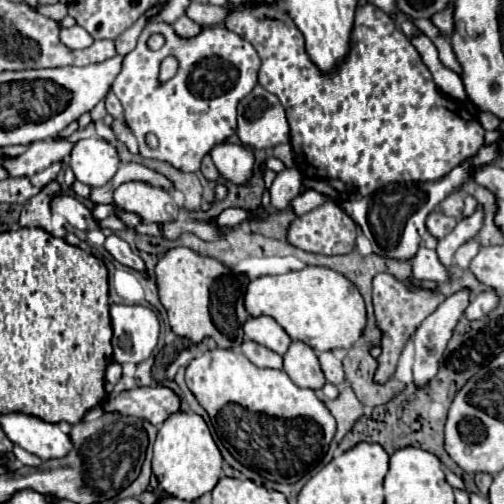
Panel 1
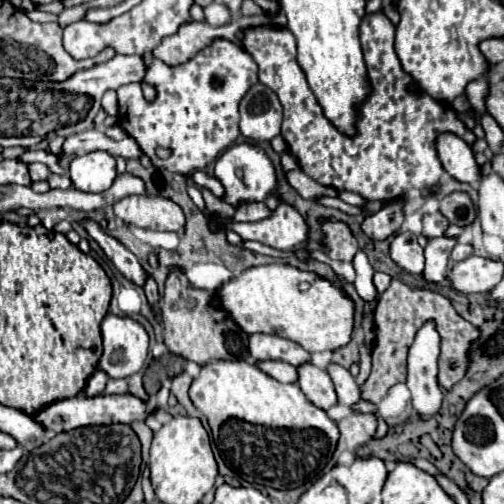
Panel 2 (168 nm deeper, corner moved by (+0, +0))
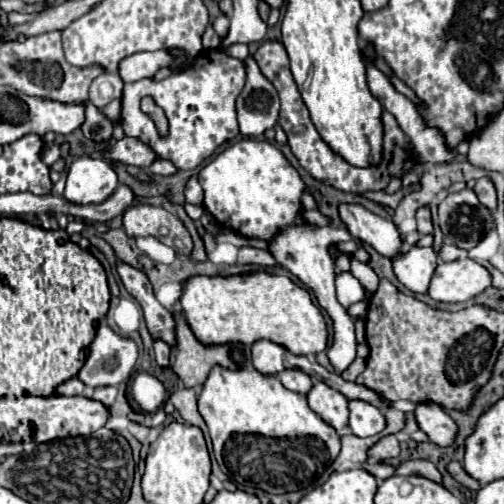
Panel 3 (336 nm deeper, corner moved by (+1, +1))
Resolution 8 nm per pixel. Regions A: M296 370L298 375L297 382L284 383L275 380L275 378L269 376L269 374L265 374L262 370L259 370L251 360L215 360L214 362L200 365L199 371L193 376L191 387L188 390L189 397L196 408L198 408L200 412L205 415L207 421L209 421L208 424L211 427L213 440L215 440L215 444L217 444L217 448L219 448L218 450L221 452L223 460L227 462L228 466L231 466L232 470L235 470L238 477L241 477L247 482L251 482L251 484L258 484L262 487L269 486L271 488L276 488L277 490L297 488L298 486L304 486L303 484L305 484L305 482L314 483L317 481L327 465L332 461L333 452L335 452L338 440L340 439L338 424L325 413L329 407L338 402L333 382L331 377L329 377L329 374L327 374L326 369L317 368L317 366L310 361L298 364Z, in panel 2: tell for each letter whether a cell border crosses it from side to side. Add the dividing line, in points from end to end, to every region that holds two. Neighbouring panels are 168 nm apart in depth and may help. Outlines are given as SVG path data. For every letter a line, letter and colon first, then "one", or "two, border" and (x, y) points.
A: two, border (296, 382), (300, 390), (313, 403), (325, 411)

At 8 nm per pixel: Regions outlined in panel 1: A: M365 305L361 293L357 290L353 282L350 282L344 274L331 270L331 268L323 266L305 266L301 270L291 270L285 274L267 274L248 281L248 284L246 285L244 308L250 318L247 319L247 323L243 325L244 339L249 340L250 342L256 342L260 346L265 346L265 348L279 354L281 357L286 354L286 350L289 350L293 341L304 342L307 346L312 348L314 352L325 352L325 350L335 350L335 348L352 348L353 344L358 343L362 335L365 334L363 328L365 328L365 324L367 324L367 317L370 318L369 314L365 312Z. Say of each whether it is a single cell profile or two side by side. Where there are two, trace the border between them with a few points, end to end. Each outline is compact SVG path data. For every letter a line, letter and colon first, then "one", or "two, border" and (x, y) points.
A: two, border (250, 317), (269, 315), (294, 340)

